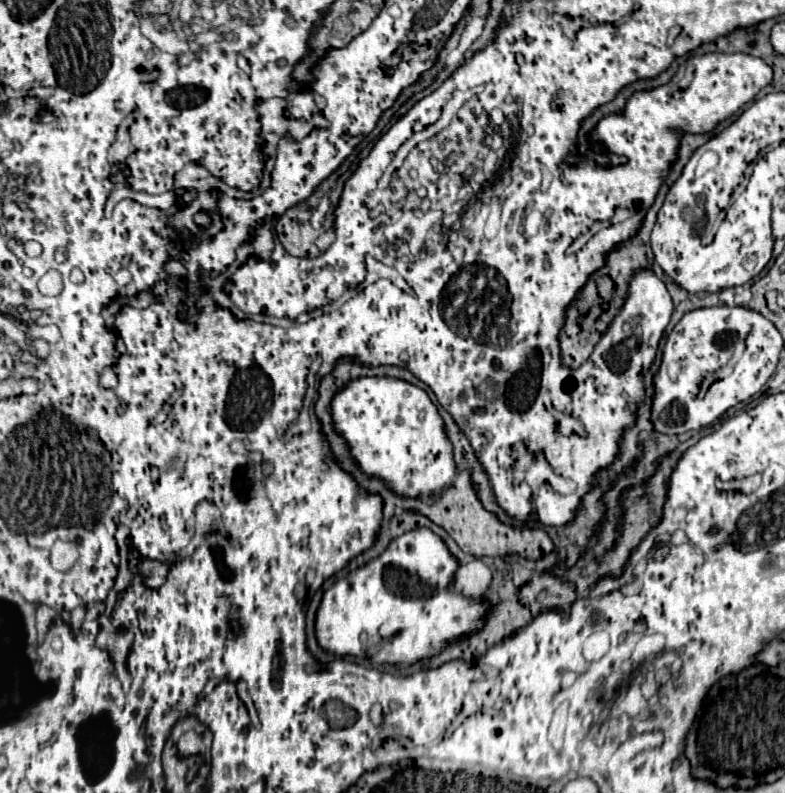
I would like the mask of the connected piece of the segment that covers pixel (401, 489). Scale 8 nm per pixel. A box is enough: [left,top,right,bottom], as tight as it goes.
[332,377,458,499]

